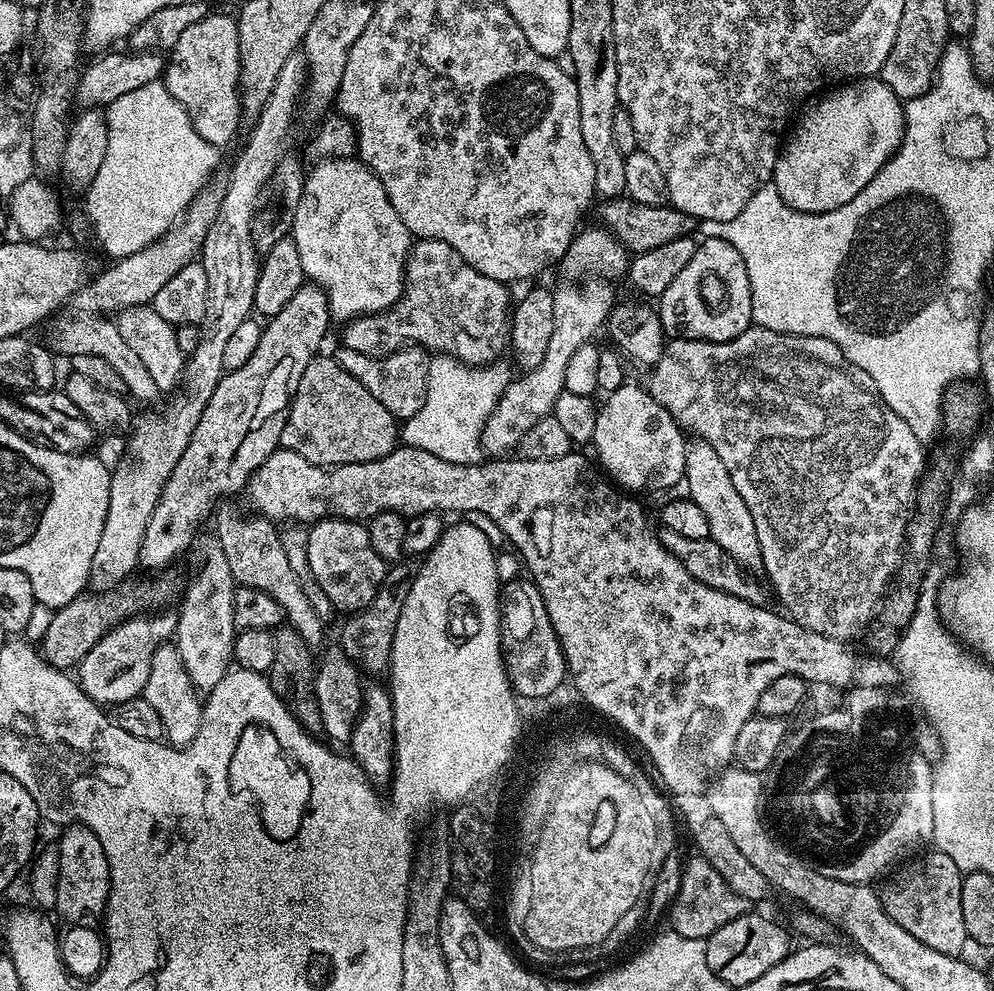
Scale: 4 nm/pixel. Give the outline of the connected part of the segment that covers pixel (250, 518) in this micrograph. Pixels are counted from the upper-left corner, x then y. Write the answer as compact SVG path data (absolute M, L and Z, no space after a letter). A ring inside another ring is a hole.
M223 508L215 513L214 535L226 554L226 562L230 562L230 574L236 579L237 585L242 588L257 588L270 594L270 598L274 598L274 602L282 606L287 627L302 634L309 648L319 649L325 643L325 621L320 620L314 606L310 606L310 598L306 598L302 582L298 582L298 577L291 568L286 550L282 550L277 525L259 514L243 516L236 508Z

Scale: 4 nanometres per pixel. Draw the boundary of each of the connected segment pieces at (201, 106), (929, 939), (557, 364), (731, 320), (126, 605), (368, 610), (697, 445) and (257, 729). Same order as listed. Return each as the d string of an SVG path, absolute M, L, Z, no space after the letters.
M222 13L205 14L189 26L167 53L162 83L190 114L190 122L206 142L221 150L240 132L240 35L238 23Z
M928 851L901 863L883 881L884 888L879 889L880 901L886 914L890 914L890 918L894 918L894 922L898 922L906 934L914 934L918 942L926 942L926 946L938 950L938 954L960 956L964 944L969 943L966 922L962 922L964 876L948 855Z
M595 226L585 227L577 231L572 244L566 250L562 267L564 274L572 280L589 280L592 284L564 284L552 292L554 298L554 334L550 334L550 342L546 346L546 354L542 354L542 362L538 367L525 371L520 377L509 379L506 390L494 406L490 418L480 435L480 447L489 457L504 458L508 452L517 447L520 439L543 416L552 414L554 402L564 393L566 382L566 366L578 348L589 343L596 331L603 329L608 323L608 314L614 307L612 288L608 284L594 284L597 280L616 280L628 270L630 253L623 248L607 228Z
M701 239L694 258L690 258L682 274L678 274L658 298L658 311L668 338L726 342L741 336L753 327L750 278L742 254L738 254L730 242Z
M168 574L157 575L149 584L143 584L142 581L136 580L137 578L129 578L107 594L101 596L81 594L66 606L55 609L50 618L50 626L46 628L46 634L38 642L38 648L44 661L56 668L75 669L79 665L80 659L111 628L117 628L122 621L133 616L152 614L157 610L164 610L175 605L181 599L182 584L180 586L174 577L164 575Z
M393 563L385 571L384 580L378 586L375 598L361 612L353 612L345 619L348 621L345 622L344 629L340 632L339 647L343 648L346 655L352 659L352 663L365 673L387 673L389 671L398 618L402 614L402 606L406 602L406 594L410 594L410 590L414 586L414 578L417 571L418 568L415 563Z
M692 438L686 444L686 462L684 463L683 483L688 484L687 499L698 502L698 506L706 514L710 525L710 539L718 542L730 558L738 561L743 568L749 570L763 569L762 550L758 542L758 534L754 530L754 518L746 502L742 502L742 494L734 486L730 478L730 470L726 470L722 458L718 458L718 450L710 446L710 442Z
M264 719L250 723L242 730L242 738L238 738L238 746L234 746L234 758L230 758L226 782L230 792L251 807L269 839L274 841L293 840L318 811L318 793L309 763L303 754L294 750L285 729Z

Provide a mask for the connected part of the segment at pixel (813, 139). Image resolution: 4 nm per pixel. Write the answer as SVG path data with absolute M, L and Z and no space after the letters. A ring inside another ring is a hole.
M857 78L821 91L795 117L792 137L790 132L783 141L771 183L776 185L782 202L794 210L838 210L896 153L904 137L904 125L904 104L882 79Z

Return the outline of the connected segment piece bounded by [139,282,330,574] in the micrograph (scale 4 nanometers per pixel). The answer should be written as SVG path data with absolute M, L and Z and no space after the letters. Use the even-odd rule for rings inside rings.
M306 282L260 329L258 347L245 365L220 377L210 402L198 418L198 426L170 474L154 515L142 537L139 567L159 573L192 547L204 519L217 511L223 496L243 493L248 480L280 447L284 421L292 406L292 397L306 374L306 366L316 359L330 325L328 299L321 288Z

